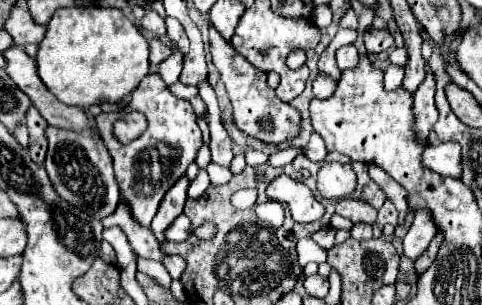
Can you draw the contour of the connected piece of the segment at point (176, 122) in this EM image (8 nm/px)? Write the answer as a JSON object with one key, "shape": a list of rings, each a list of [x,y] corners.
{"shape":[[[147,74],[139,82],[137,90],[133,90],[133,100],[129,106],[125,106],[123,112],[133,112],[133,110],[139,110],[147,116],[149,128],[143,136],[139,136],[127,146],[119,144],[111,132],[113,122],[121,112],[109,112],[109,114],[101,112],[97,116],[97,126],[113,158],[115,180],[121,192],[119,202],[127,204],[131,216],[141,226],[149,226],[155,216],[155,210],[159,210],[163,194],[167,194],[167,190],[187,172],[189,164],[195,160],[199,152],[199,146],[203,146],[203,138],[201,138],[201,128],[197,124],[197,116],[189,100],[175,98],[159,74]]]}

